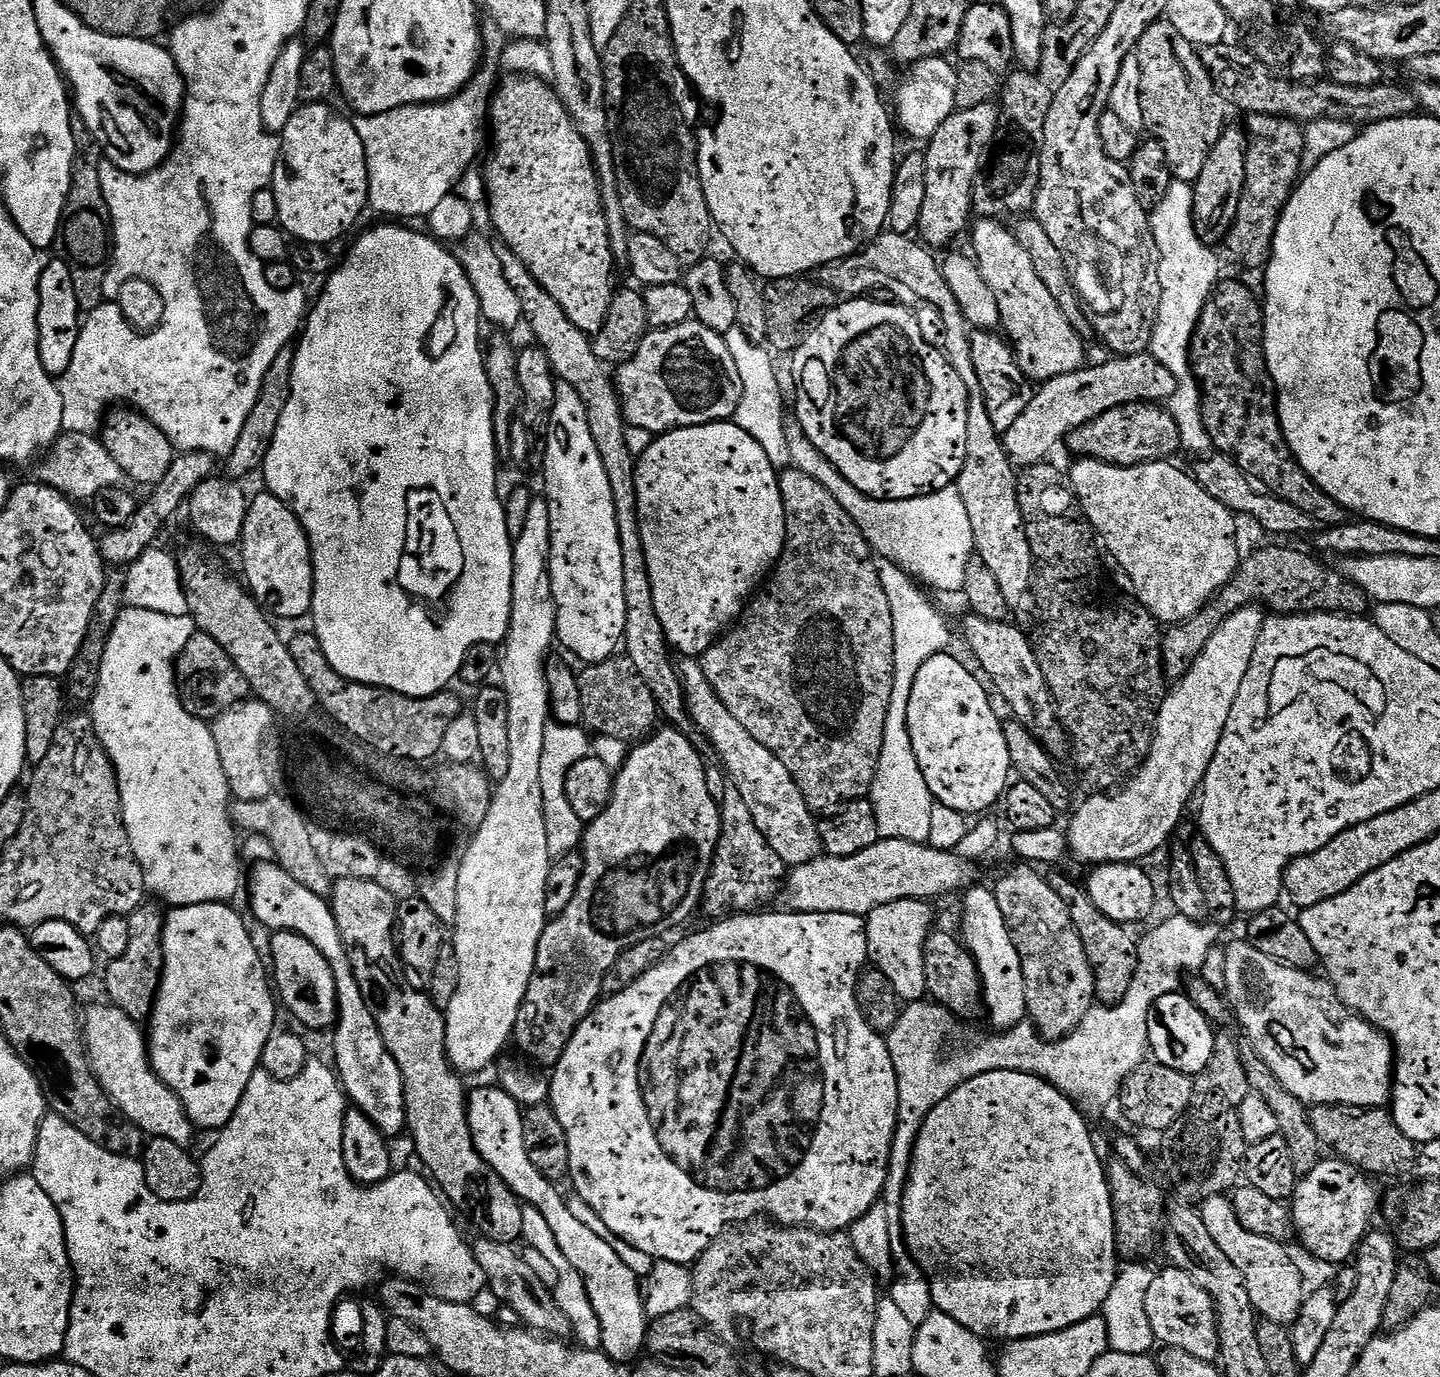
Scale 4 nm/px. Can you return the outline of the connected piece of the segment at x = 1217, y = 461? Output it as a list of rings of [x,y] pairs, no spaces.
[[[1215,450],[1209,453],[1209,456],[1202,457],[1190,468],[1190,474],[1198,482],[1198,486],[1202,486],[1206,494],[1210,494],[1210,498],[1222,502],[1222,506],[1226,506],[1237,517],[1249,516],[1258,527],[1265,528],[1276,536],[1296,536],[1299,532],[1313,531],[1314,522],[1310,514],[1304,514],[1297,507],[1290,506],[1289,502],[1280,500],[1277,495],[1261,490],[1230,457]]]

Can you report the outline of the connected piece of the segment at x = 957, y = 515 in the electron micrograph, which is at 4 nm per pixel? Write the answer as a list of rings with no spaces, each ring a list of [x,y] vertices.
[[[785,419],[784,429],[786,430],[786,446],[790,446],[791,467],[802,470],[802,474],[810,474],[810,478],[822,482],[822,486],[826,486],[826,490],[830,490],[830,494],[838,498],[842,510],[846,510],[846,514],[854,518],[854,522],[864,533],[864,537],[868,539],[868,545],[872,547],[877,557],[892,561],[893,564],[897,564],[899,568],[903,568],[905,572],[919,581],[933,580],[944,592],[959,593],[963,589],[966,580],[966,566],[976,551],[976,543],[974,542],[974,530],[970,530],[970,517],[966,515],[966,502],[962,502],[959,487],[943,488],[909,500],[874,500],[862,490],[855,488],[805,438],[802,426],[796,419]]]

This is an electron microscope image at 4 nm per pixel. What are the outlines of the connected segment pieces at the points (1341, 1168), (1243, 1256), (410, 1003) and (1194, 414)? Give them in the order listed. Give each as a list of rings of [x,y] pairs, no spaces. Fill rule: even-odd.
[[[1322,1158],[1310,1174],[1297,1179],[1290,1201],[1292,1227],[1310,1255],[1333,1266],[1347,1265],[1355,1257],[1356,1247],[1373,1227],[1376,1188],[1371,1183],[1375,1184],[1360,1169],[1339,1158]]]
[[[1227,1195],[1205,1196],[1201,1204],[1204,1205],[1199,1205],[1198,1211],[1202,1222],[1206,1222],[1206,1230],[1210,1230],[1210,1238],[1218,1242],[1222,1254],[1226,1254],[1226,1258],[1238,1266],[1253,1308],[1263,1319],[1272,1323],[1285,1326],[1295,1324],[1306,1299],[1306,1287],[1300,1277],[1299,1266],[1284,1249],[1287,1247],[1281,1241],[1271,1240],[1262,1234],[1250,1234],[1250,1230],[1238,1222],[1238,1214]]]
[[[347,878],[335,881],[330,897],[332,914],[338,922],[338,930],[342,934],[342,942],[348,951],[348,961],[352,963],[358,986],[370,1006],[370,1014],[374,1014],[374,1022],[378,1022],[378,1030],[382,1034],[382,1042],[386,1042],[386,1050],[390,1050],[394,1062],[398,1062],[398,1070],[402,1070],[408,1119],[406,1132],[407,1135],[412,1135],[412,1144],[416,1147],[421,1162],[432,1171],[431,1179],[442,1193],[443,1199],[457,1213],[465,1212],[483,1239],[515,1245],[522,1237],[522,1202],[512,1193],[510,1186],[506,1186],[506,1182],[502,1182],[502,1178],[494,1174],[492,1167],[480,1157],[474,1146],[468,1125],[466,1087],[464,1088],[460,1081],[463,1079],[448,1060],[444,1012],[436,1007],[427,991],[420,989],[419,992],[414,985],[404,981],[405,973],[400,969],[402,961],[394,935],[397,903],[396,897],[382,890],[378,882]]]
[[[1173,180],[1170,190],[1166,190],[1162,202],[1158,202],[1158,206],[1151,209],[1150,212],[1152,233],[1154,234],[1156,254],[1158,257],[1156,265],[1158,266],[1158,278],[1160,279],[1160,305],[1158,306],[1158,314],[1156,315],[1156,325],[1152,331],[1152,346],[1150,351],[1152,356],[1158,358],[1158,362],[1166,370],[1170,370],[1170,374],[1176,379],[1178,386],[1170,399],[1170,411],[1180,431],[1180,446],[1184,450],[1194,447],[1195,444],[1205,443],[1206,440],[1204,419],[1202,418],[1202,410],[1200,409],[1200,386],[1197,384],[1190,367],[1190,349],[1192,346],[1192,335],[1196,329],[1198,318],[1204,309],[1204,303],[1208,301],[1208,295],[1216,287],[1222,276],[1222,273],[1220,273],[1220,264],[1216,261],[1215,254],[1212,253],[1215,251],[1209,245],[1203,244],[1194,230],[1194,218],[1192,217],[1194,194],[1192,190],[1193,185],[1184,184],[1181,180]]]

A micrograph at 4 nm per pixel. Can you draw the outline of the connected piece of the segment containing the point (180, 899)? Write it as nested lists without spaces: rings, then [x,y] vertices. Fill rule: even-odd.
[[[125,607],[121,611],[120,617],[116,620],[114,630],[106,642],[100,681],[96,687],[96,694],[90,701],[92,729],[96,732],[96,737],[102,742],[102,746],[116,771],[116,781],[120,787],[122,814],[126,822],[126,830],[130,834],[130,846],[134,846],[134,858],[138,858],[138,862],[144,871],[145,889],[151,895],[153,892],[154,895],[161,896],[161,898],[156,898],[159,898],[168,906],[218,903],[220,901],[232,902],[236,896],[236,891],[240,888],[241,845],[238,843],[238,839],[236,840],[238,829],[232,822],[230,793],[226,782],[226,774],[222,770],[222,758],[218,758],[218,746],[212,737],[211,727],[198,717],[191,716],[184,709],[184,701],[178,691],[178,677],[174,661],[186,646],[186,642],[190,642],[190,638],[197,630],[196,623],[193,622],[192,617],[189,615],[154,614],[154,610]]]

